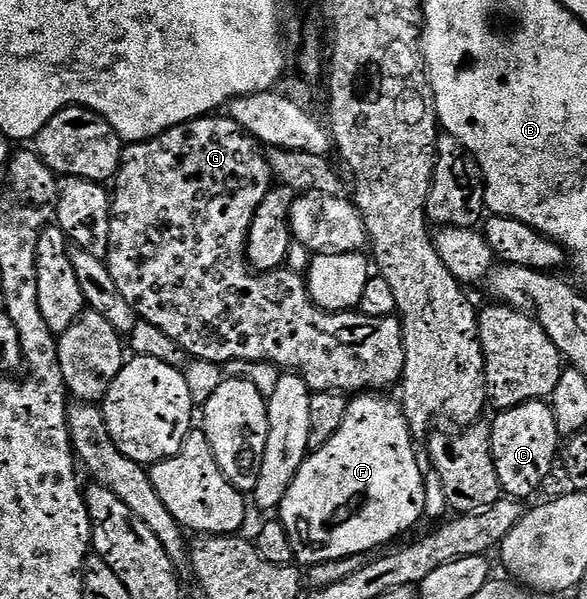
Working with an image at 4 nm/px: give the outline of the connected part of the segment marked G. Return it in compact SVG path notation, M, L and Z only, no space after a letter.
M202 117L188 119L174 127L168 127L162 135L139 143L129 143L122 150L121 166L111 183L111 202L109 204L109 257L107 266L109 275L115 281L119 293L131 305L134 316L144 322L155 325L155 329L163 329L171 341L178 343L186 356L203 362L213 362L222 365L231 361L272 363L278 369L288 369L305 380L310 392L318 393L385 393L388 387L396 388L401 382L403 365L405 364L405 346L401 336L400 318L367 317L356 310L327 312L318 307L309 295L309 285L304 278L288 277L289 279L273 279L269 273L254 273L245 258L245 239L249 235L249 227L255 218L255 209L267 197L271 190L271 172L269 160L262 144L249 135L231 118L213 119L217 117Z

